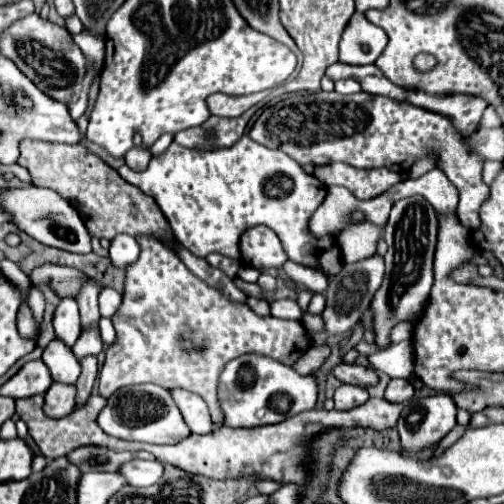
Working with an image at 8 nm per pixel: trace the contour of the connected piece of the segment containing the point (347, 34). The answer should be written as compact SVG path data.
M355 12L340 39L340 61L350 65L374 63L388 43L388 35L372 25L363 13Z

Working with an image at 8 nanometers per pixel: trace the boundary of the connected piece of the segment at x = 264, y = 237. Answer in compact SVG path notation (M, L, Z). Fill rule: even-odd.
M266 225L250 227L244 233L240 239L240 251L242 251L242 261L256 269L282 267L288 261L288 255L282 249L278 235Z

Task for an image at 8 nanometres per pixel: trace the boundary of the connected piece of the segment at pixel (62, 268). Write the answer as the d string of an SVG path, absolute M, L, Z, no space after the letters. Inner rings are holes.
M40 265L32 269L32 285L46 283L52 291L56 291L60 297L76 297L78 295L78 285L86 279L82 271L76 267L66 267L66 265Z

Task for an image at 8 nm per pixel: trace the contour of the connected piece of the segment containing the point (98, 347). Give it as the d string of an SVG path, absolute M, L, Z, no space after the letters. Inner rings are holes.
M92 323L88 329L82 331L82 335L80 335L78 341L74 343L72 351L74 351L74 355L76 355L78 359L82 359L82 357L86 357L86 355L98 355L98 353L102 351L102 347L104 347L104 343L102 343L102 339L100 339L98 325Z

